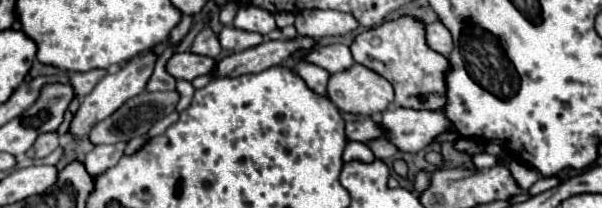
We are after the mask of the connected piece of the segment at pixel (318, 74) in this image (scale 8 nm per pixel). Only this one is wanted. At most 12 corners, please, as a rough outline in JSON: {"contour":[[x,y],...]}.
{"contour":[[298,63],[298,73],[312,91],[326,95],[330,73],[312,63]]}

